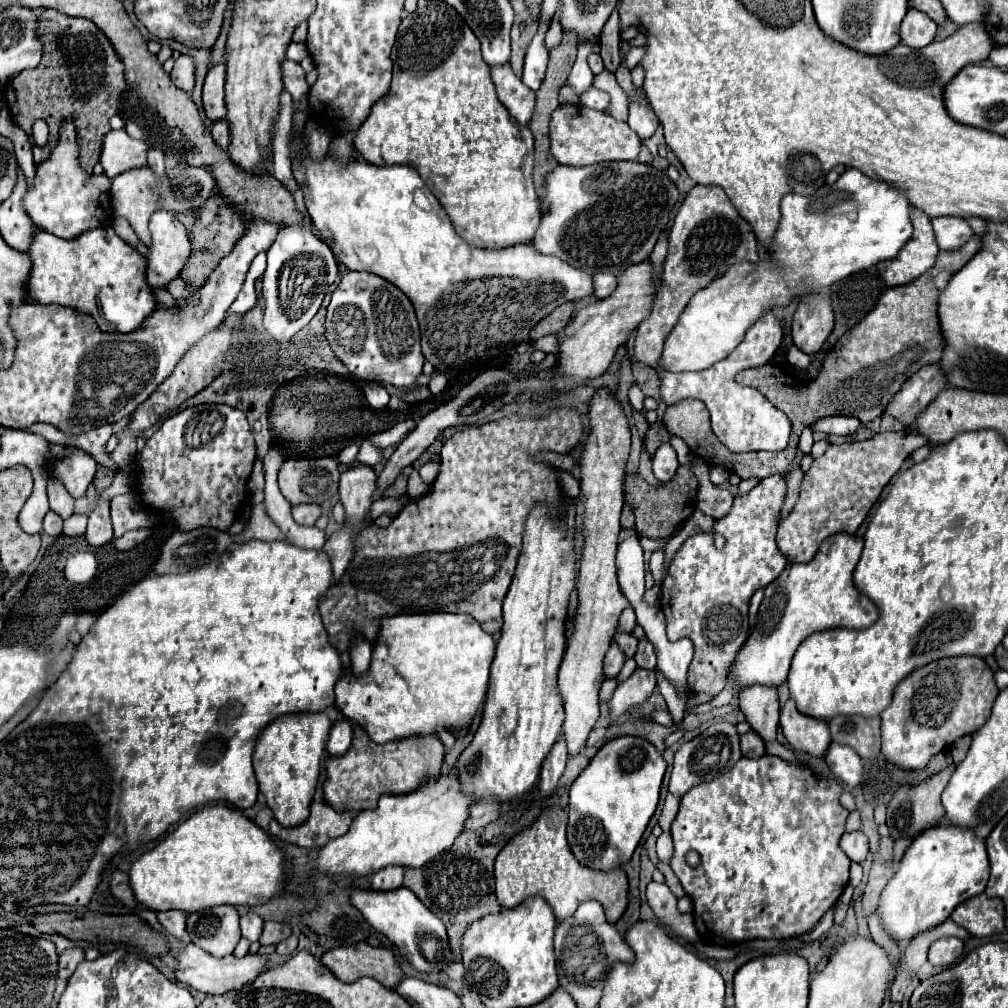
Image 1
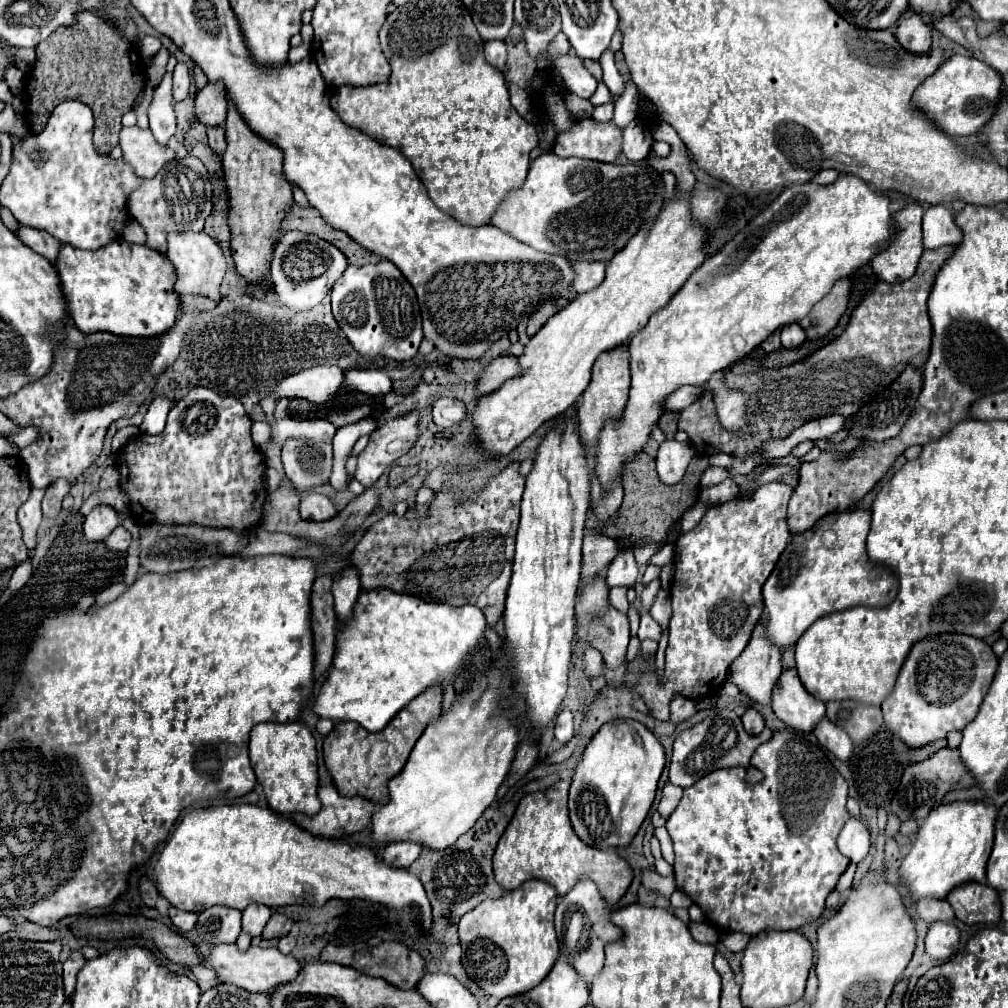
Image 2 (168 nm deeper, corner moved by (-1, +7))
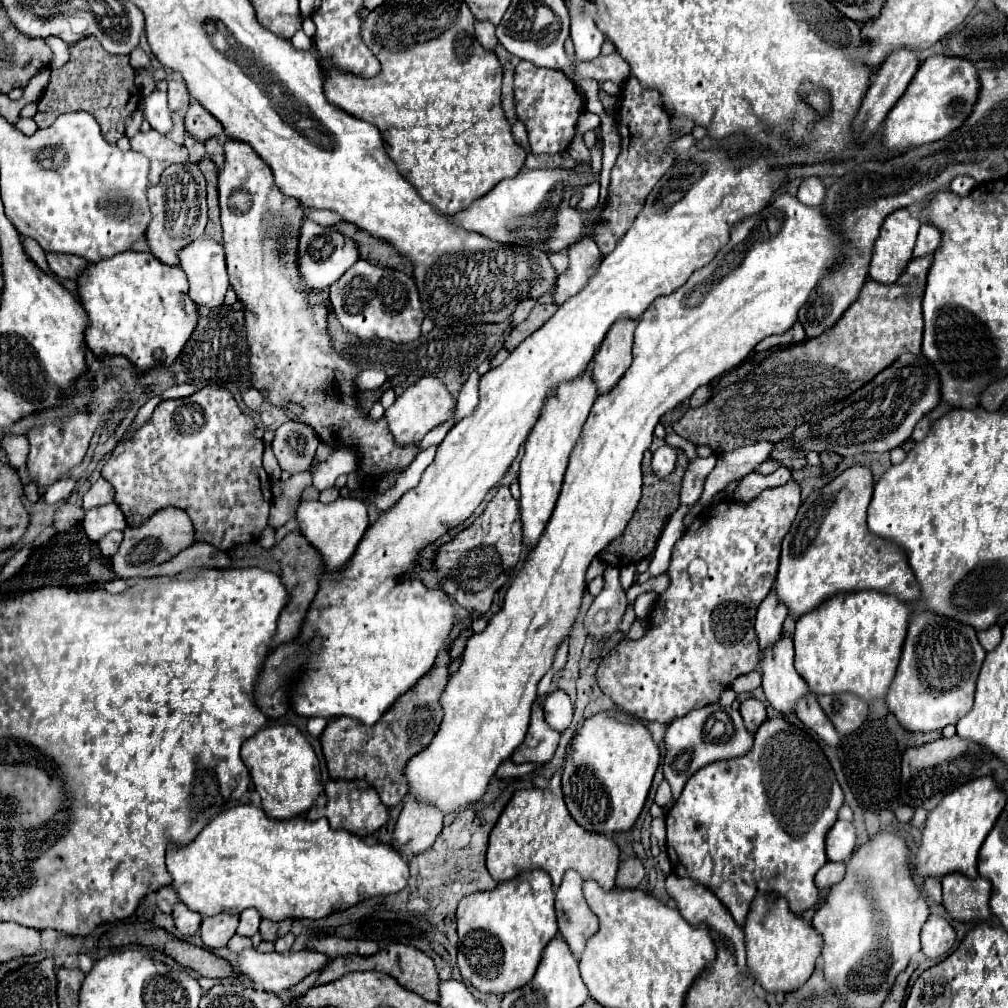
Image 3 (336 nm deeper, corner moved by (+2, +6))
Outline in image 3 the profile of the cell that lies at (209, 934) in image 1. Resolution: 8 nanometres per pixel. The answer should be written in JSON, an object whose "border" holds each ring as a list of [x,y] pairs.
{"border":[[[217,914],[217,916],[203,918],[199,928],[203,944],[211,950],[227,946],[227,942],[237,930],[237,922],[239,922],[239,916],[235,914]]]}

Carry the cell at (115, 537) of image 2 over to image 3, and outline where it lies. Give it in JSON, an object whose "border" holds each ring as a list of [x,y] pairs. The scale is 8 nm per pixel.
{"border":[[[119,530],[109,532],[105,538],[101,538],[101,540],[99,540],[101,554],[103,554],[103,556],[113,556],[113,554],[119,550],[121,540],[123,540],[123,532],[119,532]]]}

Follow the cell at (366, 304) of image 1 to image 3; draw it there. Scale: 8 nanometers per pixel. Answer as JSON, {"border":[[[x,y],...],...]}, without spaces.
{"border":[[[357,260],[335,284],[331,284],[329,290],[331,308],[337,320],[357,338],[379,338],[395,344],[407,344],[419,338],[423,322],[419,292],[413,278],[405,272],[385,270],[369,264],[367,260]]]}

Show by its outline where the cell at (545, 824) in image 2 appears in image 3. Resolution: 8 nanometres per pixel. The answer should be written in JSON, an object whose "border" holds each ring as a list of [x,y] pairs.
{"border":[[[561,770],[549,780],[545,788],[517,790],[489,838],[487,870],[493,880],[507,882],[517,874],[533,868],[545,870],[551,876],[555,890],[559,888],[567,870],[577,870],[583,880],[593,878],[603,890],[615,888],[619,870],[619,848],[609,836],[585,832],[575,824],[575,820],[571,820],[563,802]]]}

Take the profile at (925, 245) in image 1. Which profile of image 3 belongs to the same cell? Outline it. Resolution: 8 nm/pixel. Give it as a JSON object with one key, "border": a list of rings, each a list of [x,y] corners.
{"border":[[[899,208],[885,218],[881,234],[873,246],[869,278],[881,284],[893,284],[913,258],[921,222],[907,208]]]}

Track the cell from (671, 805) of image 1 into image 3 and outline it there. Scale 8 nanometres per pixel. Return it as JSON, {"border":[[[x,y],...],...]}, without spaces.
{"border":[[[661,782],[661,786],[657,788],[655,802],[657,802],[659,806],[671,806],[671,804],[673,804],[673,794],[671,794],[671,788],[669,788],[667,782]]]}

